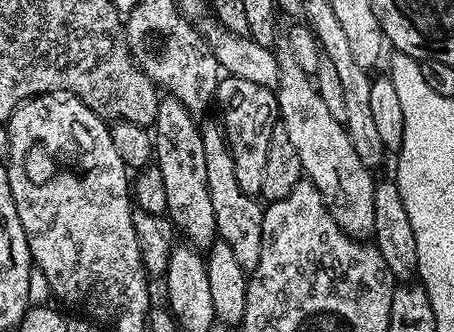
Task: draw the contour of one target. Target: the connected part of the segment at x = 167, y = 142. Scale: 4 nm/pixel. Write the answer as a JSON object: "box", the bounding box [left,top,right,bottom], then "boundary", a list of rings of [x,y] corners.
{"box":[154,97,216,249],"boundary":[[[171,97],[161,98],[158,105],[158,117],[154,124],[154,163],[162,173],[162,182],[166,184],[168,198],[168,218],[172,220],[177,232],[184,235],[189,244],[197,249],[207,249],[216,242],[216,222],[214,221],[214,205],[210,201],[210,189],[206,185],[206,153],[205,136],[200,136],[196,128],[193,112],[182,105],[182,101]]]}

